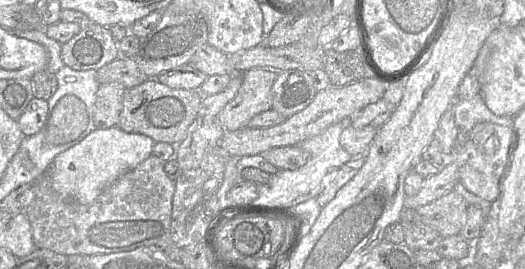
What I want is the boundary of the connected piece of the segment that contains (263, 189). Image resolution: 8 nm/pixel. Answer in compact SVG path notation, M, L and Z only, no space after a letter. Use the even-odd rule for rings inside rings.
M335 123L321 134L299 143L297 146L308 154L307 163L298 169L279 170L276 174L271 175L269 183L257 185L259 195L251 203L293 207L309 199L316 198L322 190L322 181L325 175L352 159L352 156L340 144L340 135L344 127L345 123Z

